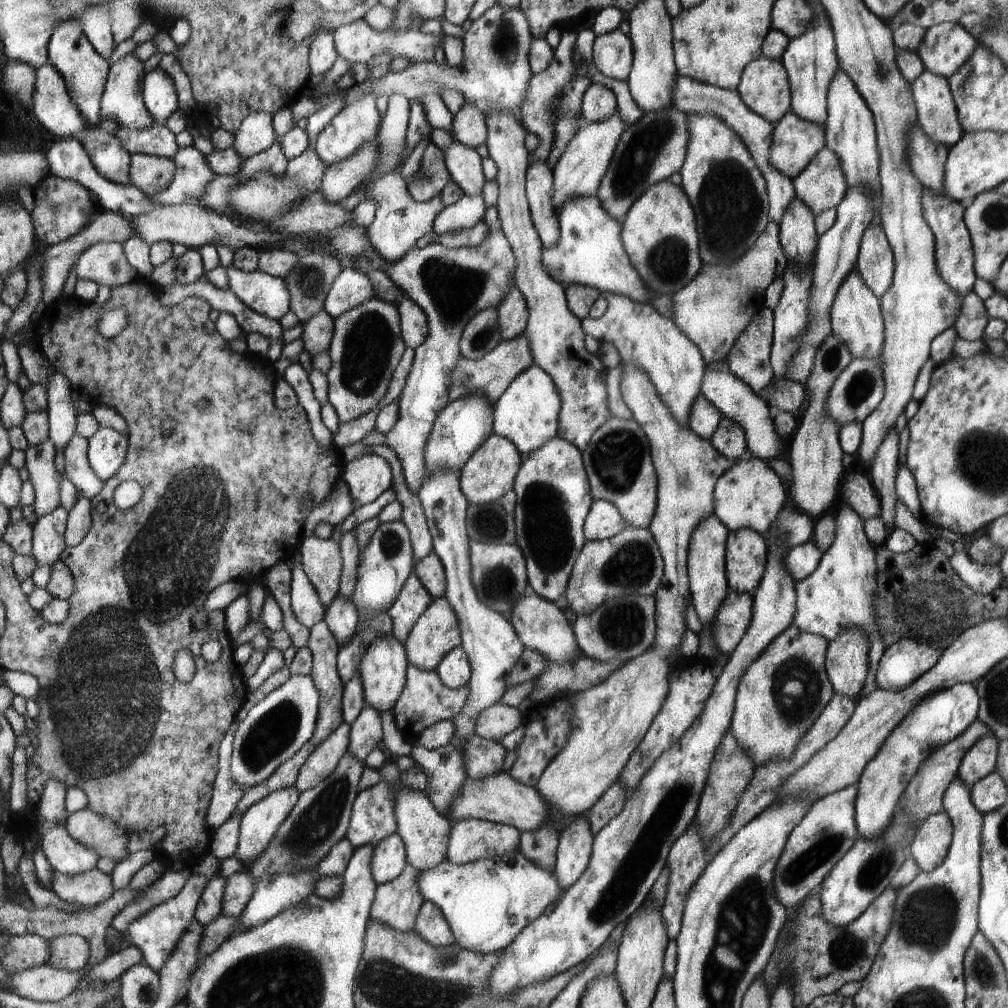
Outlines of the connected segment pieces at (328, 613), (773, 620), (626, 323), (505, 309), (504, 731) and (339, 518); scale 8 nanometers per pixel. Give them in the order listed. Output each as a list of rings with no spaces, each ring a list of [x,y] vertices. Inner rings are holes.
[[[338,594],[325,608],[323,619],[329,626],[330,632],[336,637],[340,648],[343,648],[357,631],[359,612],[352,599]]]
[[[768,539],[768,542],[771,544],[771,557],[767,558],[767,568],[762,584],[752,594],[754,597],[752,625],[748,633],[739,642],[738,648],[731,652],[724,670],[718,672],[718,681],[714,686],[714,692],[707,698],[706,709],[694,721],[691,729],[688,729],[687,733],[684,733],[678,742],[669,746],[668,750],[665,750],[659,756],[659,760],[643,776],[642,782],[628,794],[623,812],[614,820],[608,822],[594,836],[594,852],[591,854],[587,870],[574,885],[565,890],[552,913],[549,916],[538,917],[532,924],[522,930],[510,946],[507,946],[504,951],[500,951],[501,960],[493,970],[489,995],[493,997],[510,997],[512,993],[519,992],[522,988],[539,984],[539,982],[546,981],[566,972],[568,969],[574,968],[579,962],[587,960],[592,953],[602,947],[607,942],[610,932],[618,924],[626,922],[629,917],[638,912],[638,909],[647,900],[652,885],[665,867],[672,846],[682,834],[687,832],[696,816],[698,816],[699,802],[710,776],[716,750],[718,750],[720,742],[722,742],[731,726],[735,698],[743,674],[750,668],[752,662],[760,656],[760,653],[763,653],[763,650],[781,632],[784,632],[786,628],[793,624],[793,618],[796,616],[796,582],[787,571],[783,559],[792,548],[787,547],[778,539]]]
[[[602,294],[608,302],[604,315],[598,319],[583,318],[585,334],[594,340],[610,342],[618,350],[624,363],[640,367],[655,383],[660,398],[671,407],[671,413],[681,424],[690,427],[691,410],[702,390],[707,363],[702,351],[671,319],[660,315],[655,305],[639,303],[624,295]]]
[[[518,287],[510,288],[506,298],[497,306],[497,310],[503,339],[511,339],[525,332],[529,312],[526,299]]]
[[[499,702],[478,714],[475,735],[480,738],[497,741],[514,732],[524,722],[522,712],[517,708]]]
[[[337,483],[337,489],[331,492],[331,497],[328,497],[324,504],[309,512],[305,536],[314,535],[314,529],[322,522],[331,524],[333,527],[344,522],[348,515],[354,511],[352,501],[353,498],[346,487],[346,483]]]

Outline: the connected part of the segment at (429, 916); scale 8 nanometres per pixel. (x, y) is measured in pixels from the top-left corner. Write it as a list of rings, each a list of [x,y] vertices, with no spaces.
[[[425,900],[419,910],[414,932],[434,946],[447,947],[454,945],[457,940],[451,931],[450,923],[443,915],[439,906]]]

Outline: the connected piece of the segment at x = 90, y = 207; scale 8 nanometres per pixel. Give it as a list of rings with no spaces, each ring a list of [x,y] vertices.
[[[54,174],[41,180],[34,189],[35,206],[32,215],[38,237],[49,246],[79,235],[88,224],[91,224],[96,212],[102,209],[95,194],[77,180],[65,179]]]

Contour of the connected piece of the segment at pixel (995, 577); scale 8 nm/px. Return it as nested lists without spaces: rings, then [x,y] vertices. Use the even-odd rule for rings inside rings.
[[[964,551],[954,553],[951,557],[951,565],[959,573],[960,578],[973,591],[980,594],[994,593],[1002,582],[1003,573],[999,570],[999,564],[981,565]]]

